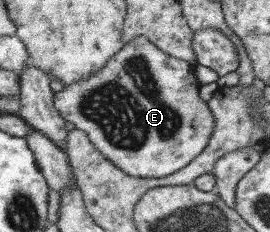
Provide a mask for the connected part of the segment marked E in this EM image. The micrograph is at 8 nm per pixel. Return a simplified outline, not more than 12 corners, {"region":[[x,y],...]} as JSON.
{"region":[[144,36],[53,107],[125,175],[166,179],[214,121]]}

